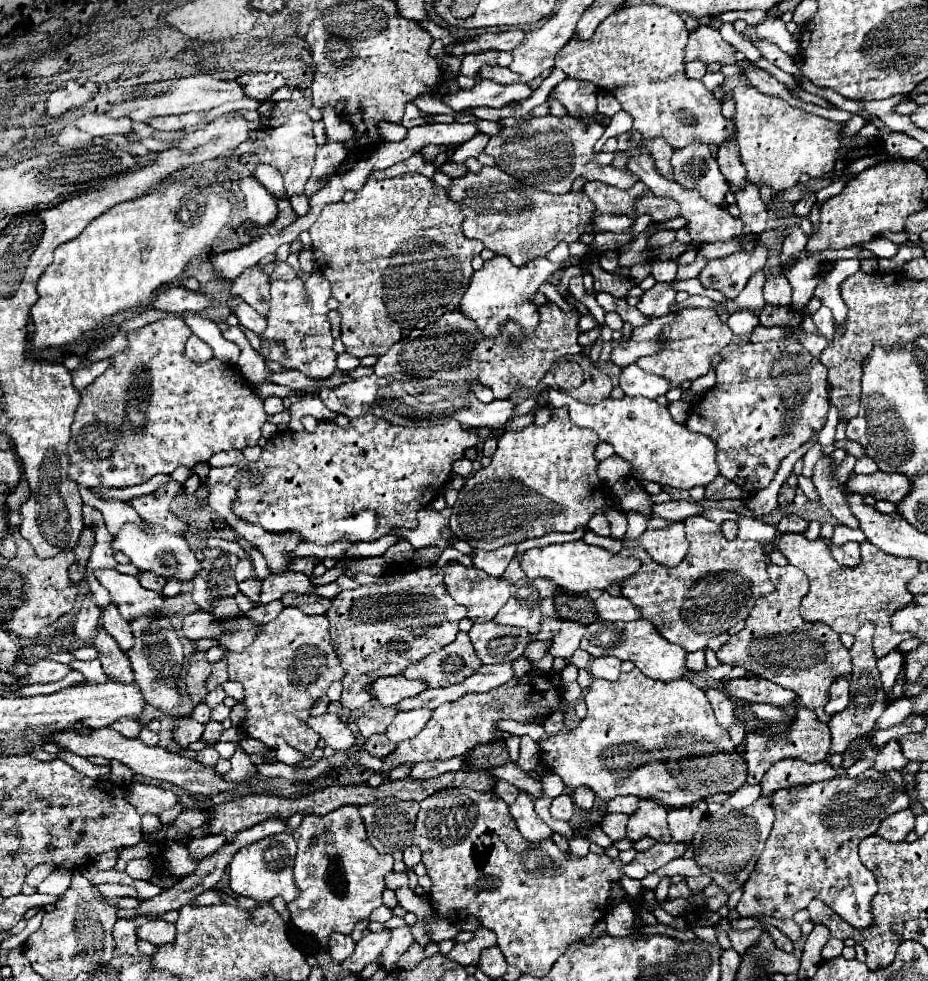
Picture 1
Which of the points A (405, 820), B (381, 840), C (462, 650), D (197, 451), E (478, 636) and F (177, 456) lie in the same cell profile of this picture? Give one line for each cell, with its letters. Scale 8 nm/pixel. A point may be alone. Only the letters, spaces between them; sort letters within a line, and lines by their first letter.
A B
C
D F
E

